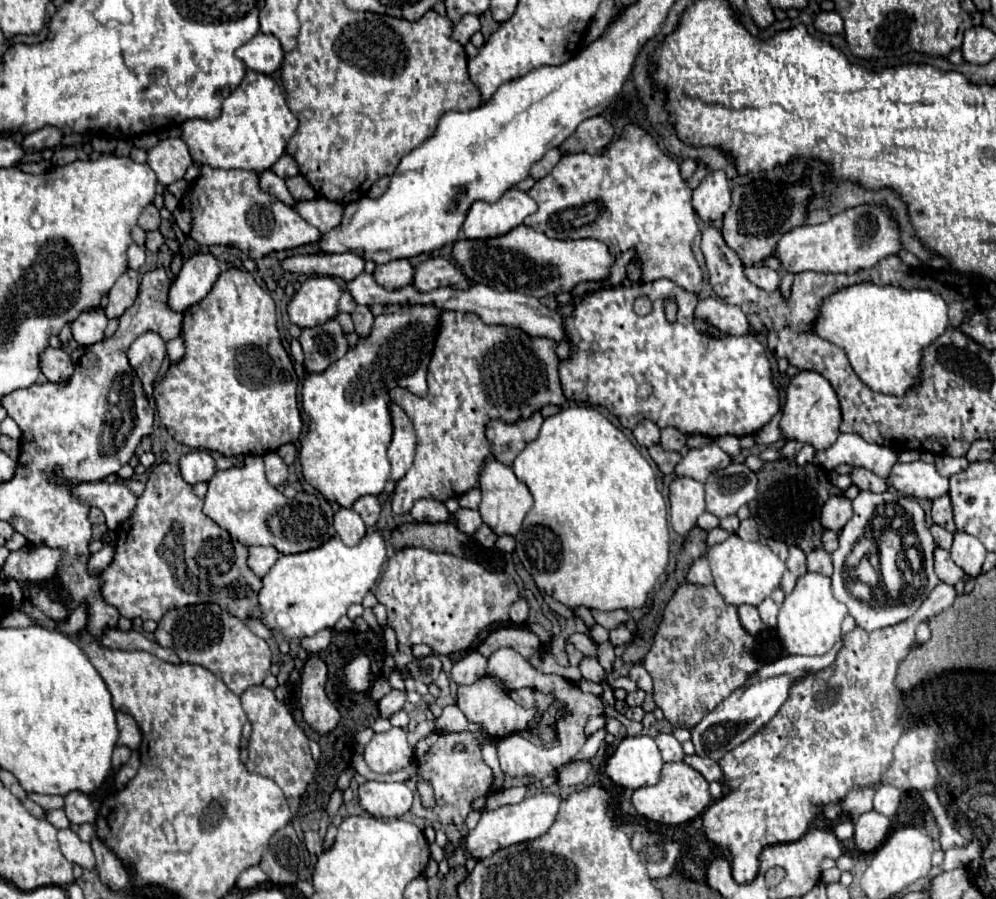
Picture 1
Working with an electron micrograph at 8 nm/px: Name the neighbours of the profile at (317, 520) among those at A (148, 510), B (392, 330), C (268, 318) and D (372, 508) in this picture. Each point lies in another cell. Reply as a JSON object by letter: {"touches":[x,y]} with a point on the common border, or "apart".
{"A":{"touches":[220,526]},"B":{"touches":[326,499]},"C":{"touches":[254,455]},"D":"apart"}

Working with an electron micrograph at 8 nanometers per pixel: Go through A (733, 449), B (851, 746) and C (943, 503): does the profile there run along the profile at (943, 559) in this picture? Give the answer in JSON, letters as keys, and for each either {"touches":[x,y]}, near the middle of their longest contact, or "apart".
{"A":"apart","B":{"touches":[946,582]},"C":"apart"}

